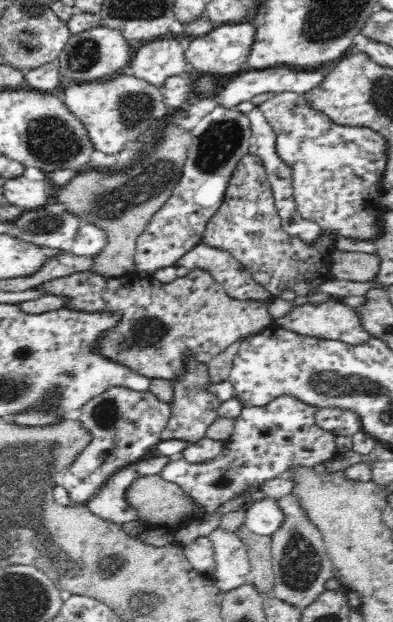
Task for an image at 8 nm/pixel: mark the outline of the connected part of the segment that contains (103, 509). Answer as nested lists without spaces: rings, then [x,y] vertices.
[[[180,453],[171,456],[159,456],[143,459],[120,468],[102,485],[96,495],[86,502],[88,509],[98,517],[118,524],[136,520],[136,509],[125,501],[127,487],[139,477],[159,474],[168,460],[180,457]]]

